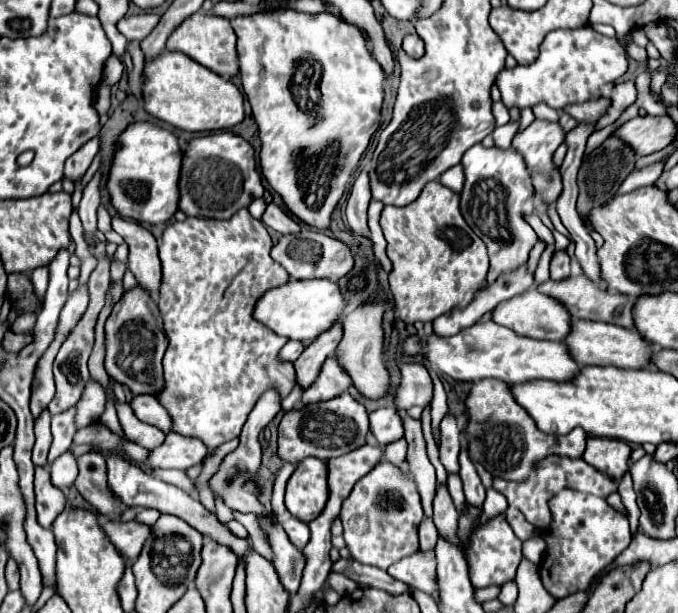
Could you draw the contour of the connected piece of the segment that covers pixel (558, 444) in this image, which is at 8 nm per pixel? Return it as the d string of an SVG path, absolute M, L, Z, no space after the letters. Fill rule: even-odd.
M479 380L471 388L471 394L465 402L469 414L465 432L471 460L481 462L491 472L491 476L521 480L529 476L535 462L549 454L581 458L587 440L585 430L571 430L561 438L557 438L555 434L541 434L533 418L529 418L527 410L523 406L517 406L517 400L513 398L513 394L509 394L509 386L511 384L501 380Z

